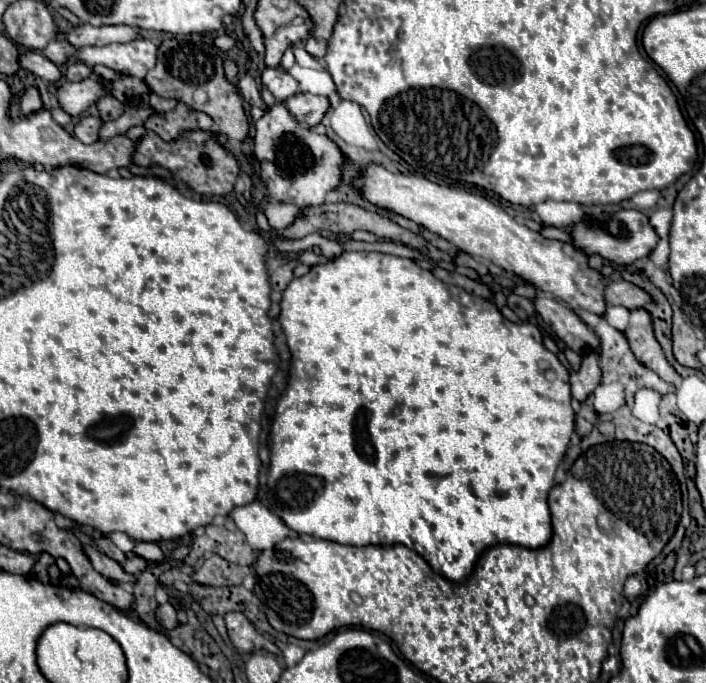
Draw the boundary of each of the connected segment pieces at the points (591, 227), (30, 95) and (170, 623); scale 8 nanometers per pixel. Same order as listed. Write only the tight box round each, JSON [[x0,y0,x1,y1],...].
[[570,210,658,266],[20,88,42,116],[156,604,178,630]]

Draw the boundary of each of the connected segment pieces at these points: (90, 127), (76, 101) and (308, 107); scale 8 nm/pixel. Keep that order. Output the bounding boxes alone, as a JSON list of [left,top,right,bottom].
[[74,116,104,144],[58,78,104,116],[284,92,330,128]]

